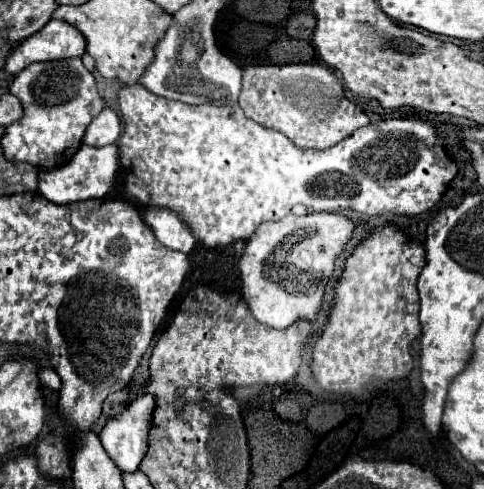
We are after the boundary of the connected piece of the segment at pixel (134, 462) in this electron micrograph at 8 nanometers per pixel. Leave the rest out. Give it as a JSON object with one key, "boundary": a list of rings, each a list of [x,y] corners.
{"boundary":[[[141,396],[133,400],[119,418],[107,420],[107,424],[101,430],[101,442],[105,452],[111,456],[111,460],[119,466],[121,472],[135,472],[147,452],[147,436],[151,428],[151,418],[155,410],[155,398],[153,396]]]}

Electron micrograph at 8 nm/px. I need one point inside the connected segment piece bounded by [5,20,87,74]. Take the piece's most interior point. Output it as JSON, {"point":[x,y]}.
{"point":[58,40]}

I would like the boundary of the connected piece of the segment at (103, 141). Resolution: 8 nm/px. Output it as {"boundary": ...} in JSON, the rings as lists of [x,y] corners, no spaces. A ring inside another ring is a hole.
{"boundary":[[[105,108],[87,126],[87,132],[83,136],[83,144],[107,146],[107,144],[113,144],[119,138],[119,134],[121,134],[121,120],[119,120],[117,112],[111,108]]]}

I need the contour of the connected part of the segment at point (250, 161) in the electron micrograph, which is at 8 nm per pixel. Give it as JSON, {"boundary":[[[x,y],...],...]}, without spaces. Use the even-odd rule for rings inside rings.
{"boundary":[[[133,84],[119,92],[119,110],[125,122],[123,136],[117,140],[125,194],[145,206],[175,210],[205,246],[227,246],[237,240],[247,240],[259,222],[279,220],[287,216],[295,204],[305,204],[311,212],[355,210],[367,216],[395,214],[413,218],[431,210],[441,200],[459,170],[443,148],[445,136],[419,114],[415,118],[371,122],[327,152],[315,152],[299,150],[285,134],[247,118],[239,104],[187,106],[183,102],[155,98],[155,94],[147,94],[143,86]]]}

